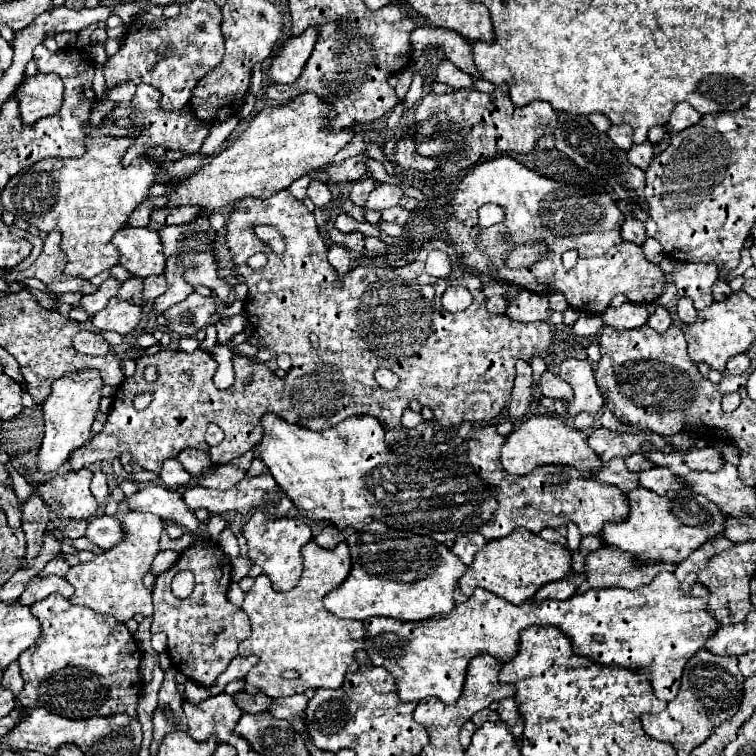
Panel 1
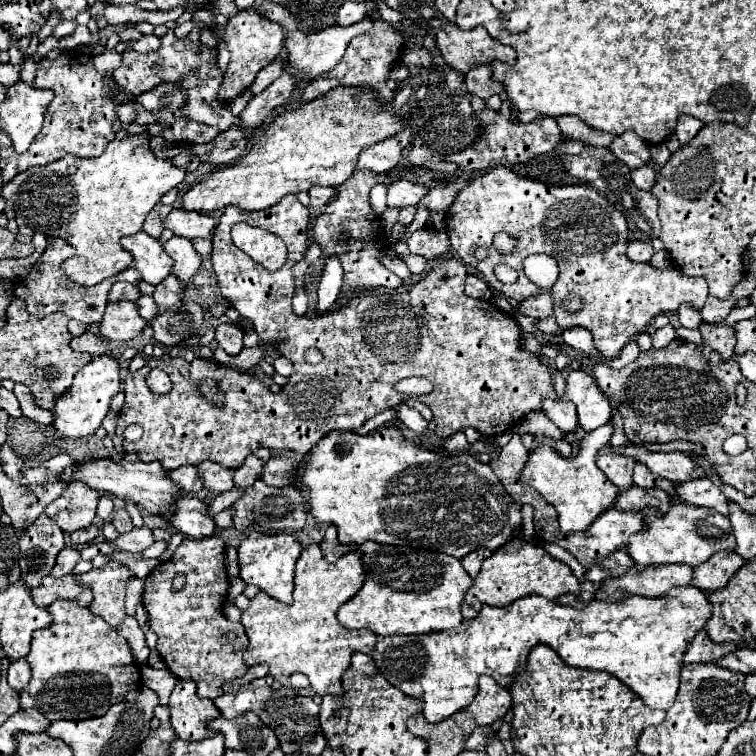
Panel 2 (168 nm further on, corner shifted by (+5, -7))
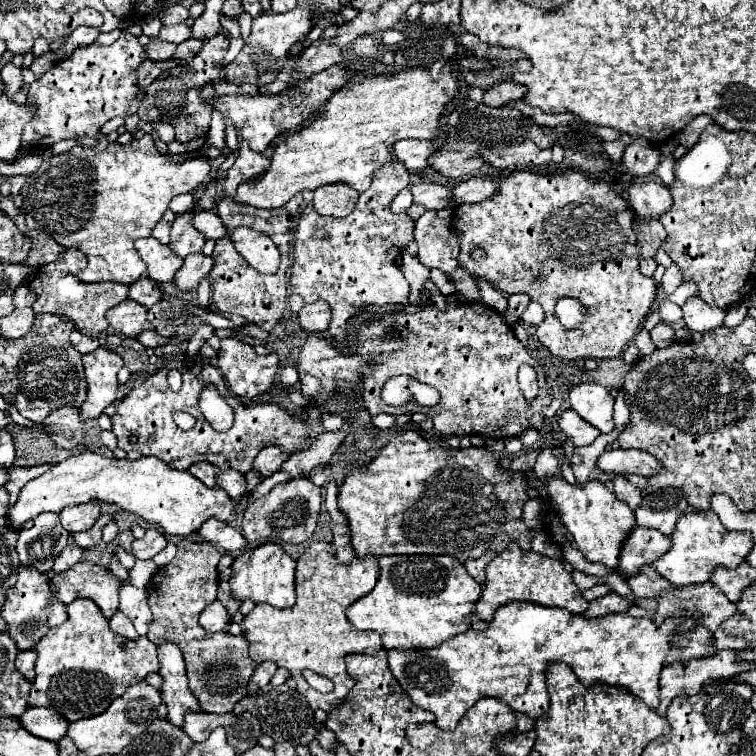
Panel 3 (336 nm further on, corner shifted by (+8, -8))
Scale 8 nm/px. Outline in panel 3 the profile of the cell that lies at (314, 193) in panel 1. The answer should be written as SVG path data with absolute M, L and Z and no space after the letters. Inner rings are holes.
M336 182L336 184L326 184L320 186L314 192L314 200L312 206L318 214L322 216L348 216L354 210L354 204L358 200L358 192L352 190L350 186Z

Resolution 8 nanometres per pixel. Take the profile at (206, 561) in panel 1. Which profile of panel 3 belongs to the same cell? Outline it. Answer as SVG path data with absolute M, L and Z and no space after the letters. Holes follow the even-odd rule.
M178 542L178 552L176 558L166 564L164 568L160 568L152 580L148 582L146 590L148 590L148 606L152 612L152 622L150 622L150 632L148 638L154 644L160 644L162 640L168 640L172 644L176 644L186 660L186 670L188 670L188 686L192 690L192 694L198 698L200 706L204 712L232 712L234 704L244 698L246 694L246 686L248 680L256 668L256 662L252 662L248 658L248 642L244 636L232 636L230 632L206 632L200 624L198 624L198 616L200 612L212 604L216 600L216 590L218 590L218 562L222 558L222 554L218 552L218 548L214 548L208 542Z

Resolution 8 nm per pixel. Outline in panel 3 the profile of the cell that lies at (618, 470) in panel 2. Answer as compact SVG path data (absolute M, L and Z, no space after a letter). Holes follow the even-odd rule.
M616 474L616 476L612 476L612 490L614 490L614 494L620 498L620 500L624 500L632 510L640 504L640 500L642 500L642 490L638 488L638 486L634 486L632 482L628 482L628 476L624 476L624 474Z

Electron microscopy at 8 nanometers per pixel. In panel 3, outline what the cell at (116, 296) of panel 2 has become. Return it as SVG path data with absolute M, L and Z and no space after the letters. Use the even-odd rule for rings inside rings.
M140 278L140 280L136 280L132 286L128 286L128 290L130 290L128 298L136 300L138 304L142 304L146 308L156 304L160 300L160 296L162 296L162 292L156 288L152 278Z

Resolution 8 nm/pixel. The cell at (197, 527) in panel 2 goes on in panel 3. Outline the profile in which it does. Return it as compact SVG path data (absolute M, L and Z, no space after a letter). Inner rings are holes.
M208 518L208 522L204 522L200 526L200 532L196 532L202 540L210 542L210 544L220 544L222 550L240 550L246 546L244 536L232 528L226 522L220 522L218 518Z

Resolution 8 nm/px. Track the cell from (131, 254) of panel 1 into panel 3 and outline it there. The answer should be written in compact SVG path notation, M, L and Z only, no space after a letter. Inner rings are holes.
M152 236L138 238L134 244L140 258L146 262L148 276L152 276L156 282L170 282L176 270L182 266L182 258Z

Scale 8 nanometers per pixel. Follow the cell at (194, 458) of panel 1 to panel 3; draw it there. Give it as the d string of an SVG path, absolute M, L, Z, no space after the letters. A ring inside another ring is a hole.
M226 470L226 472L218 472L216 476L216 486L226 490L226 494L232 500L240 500L248 490L246 490L246 480L244 474L236 472L236 470Z

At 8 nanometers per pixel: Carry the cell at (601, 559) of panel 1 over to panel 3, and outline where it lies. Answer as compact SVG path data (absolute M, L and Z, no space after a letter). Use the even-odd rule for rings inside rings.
M704 582L702 586L668 588L654 600L658 604L658 612L654 612L656 624L662 624L662 620L670 616L686 616L686 626L690 626L696 622L694 616L700 616L698 624L708 626L710 632L736 612L736 604L728 602L728 598L712 582Z

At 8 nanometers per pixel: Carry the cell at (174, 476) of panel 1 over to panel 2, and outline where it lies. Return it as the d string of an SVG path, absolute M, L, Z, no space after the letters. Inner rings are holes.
M183 465L183 467L175 469L175 471L171 471L171 479L185 493L195 493L195 491L203 489L203 479L199 477L199 471L197 471L195 465Z

